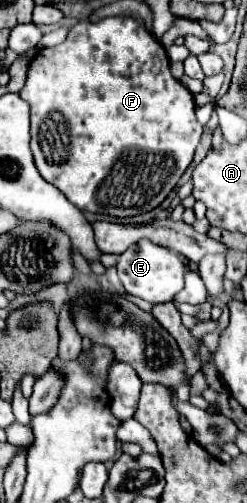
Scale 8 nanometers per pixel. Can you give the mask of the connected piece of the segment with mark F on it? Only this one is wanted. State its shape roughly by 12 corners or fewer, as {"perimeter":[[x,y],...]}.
{"perimeter":[[132,17],[40,49],[38,173],[80,211],[156,209],[202,125]]}

